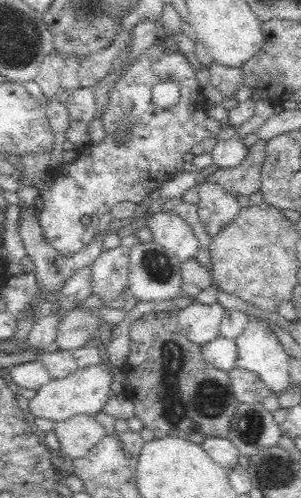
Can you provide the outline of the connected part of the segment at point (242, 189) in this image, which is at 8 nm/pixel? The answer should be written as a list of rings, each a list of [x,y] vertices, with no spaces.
[[[259,139],[247,150],[246,158],[238,165],[217,169],[206,179],[219,184],[232,196],[250,196],[261,190],[261,168],[265,159],[267,141]]]

